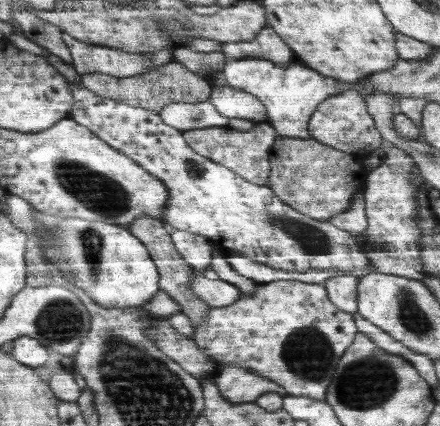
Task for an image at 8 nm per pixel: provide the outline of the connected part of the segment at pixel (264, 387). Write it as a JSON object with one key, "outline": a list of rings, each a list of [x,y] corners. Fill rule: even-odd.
{"outline":[[[216,366],[217,377],[213,380],[213,390],[231,402],[243,404],[255,402],[261,395],[277,392],[286,396],[285,389],[269,378],[253,374],[253,370],[245,370],[239,366]]]}

